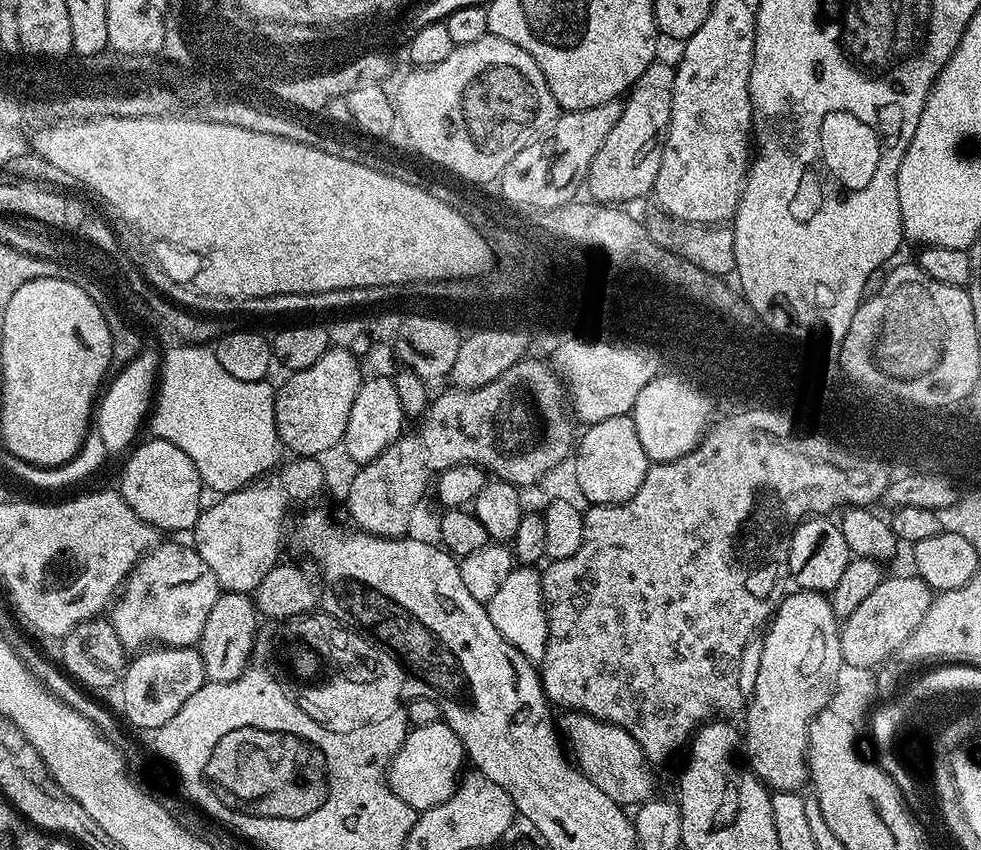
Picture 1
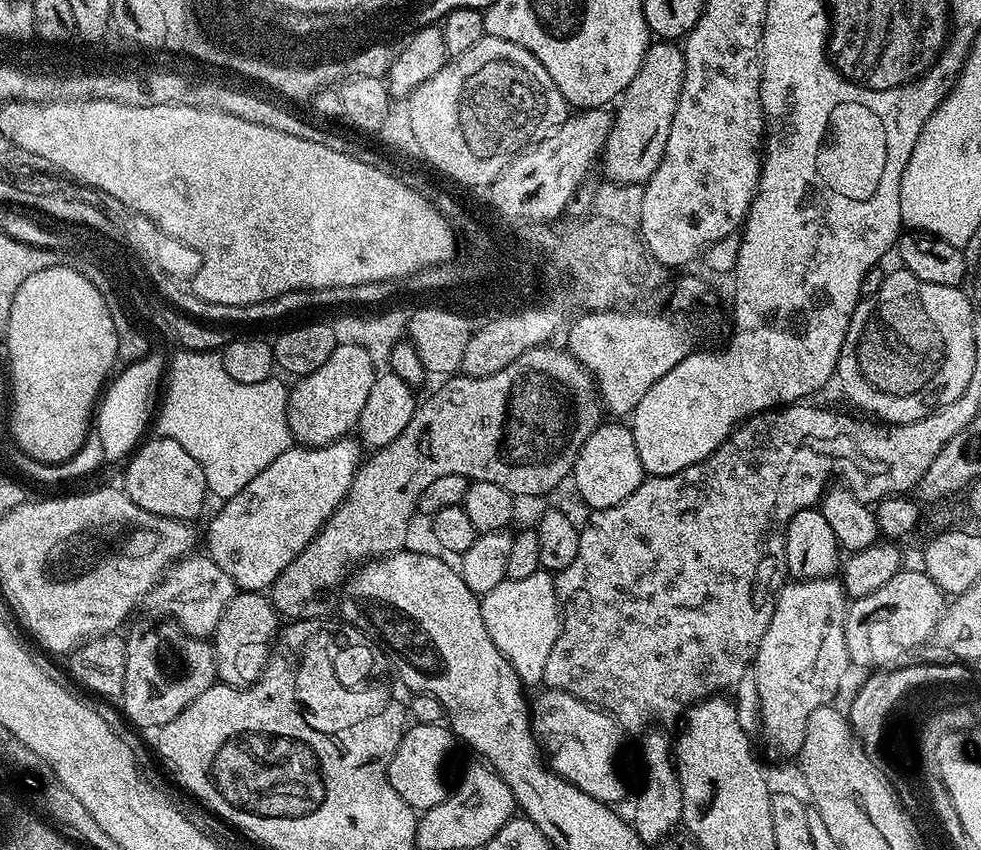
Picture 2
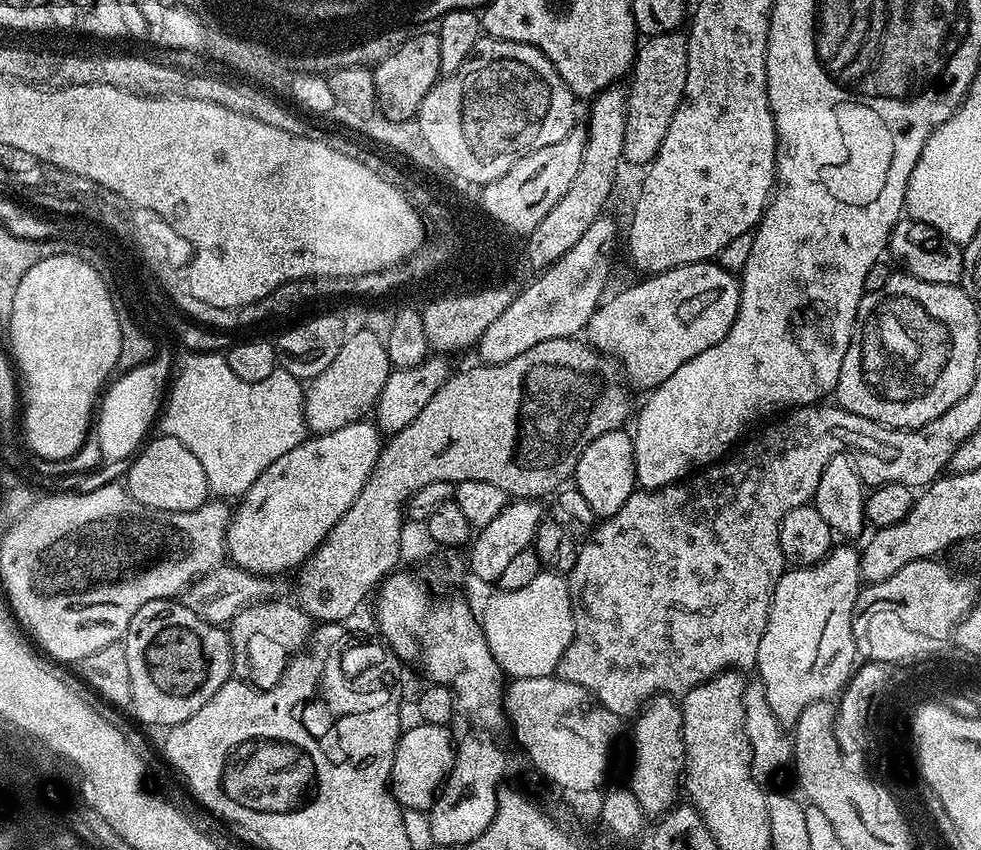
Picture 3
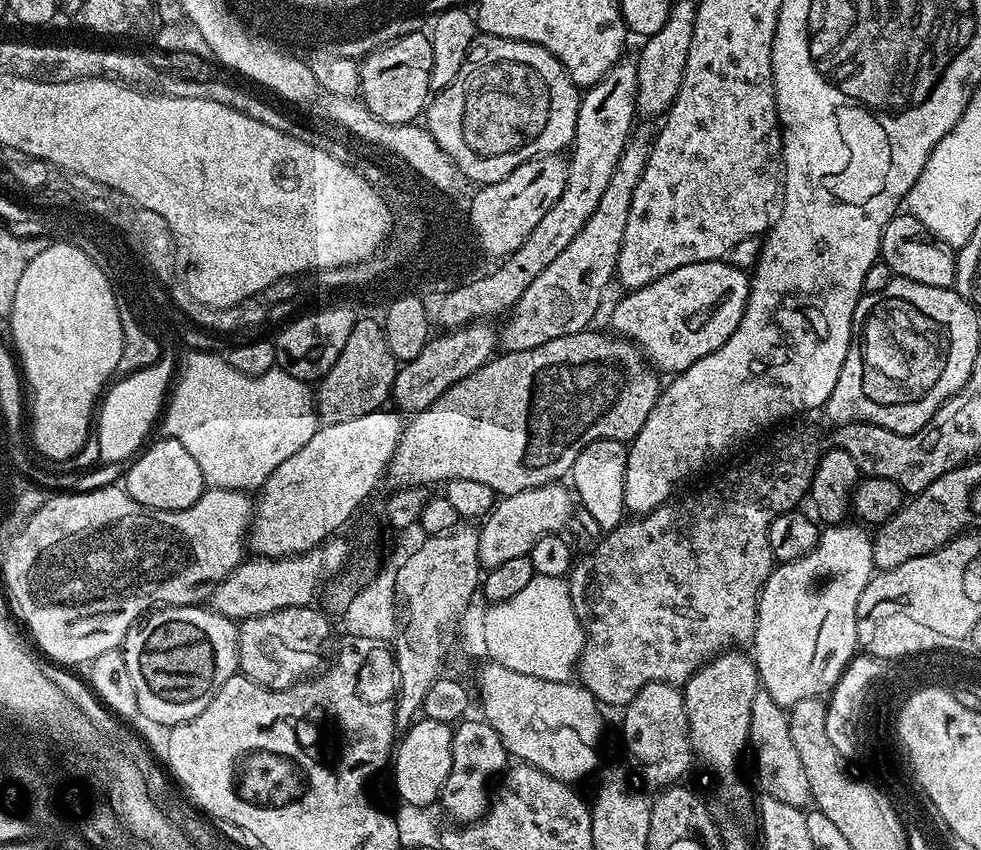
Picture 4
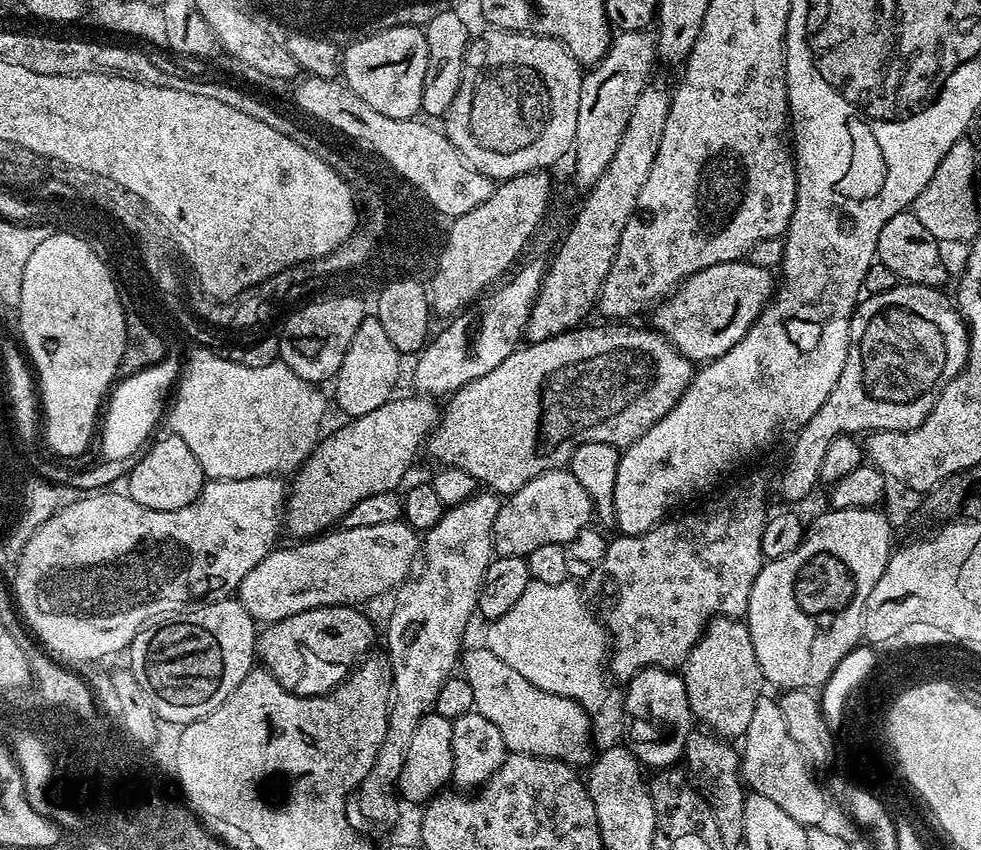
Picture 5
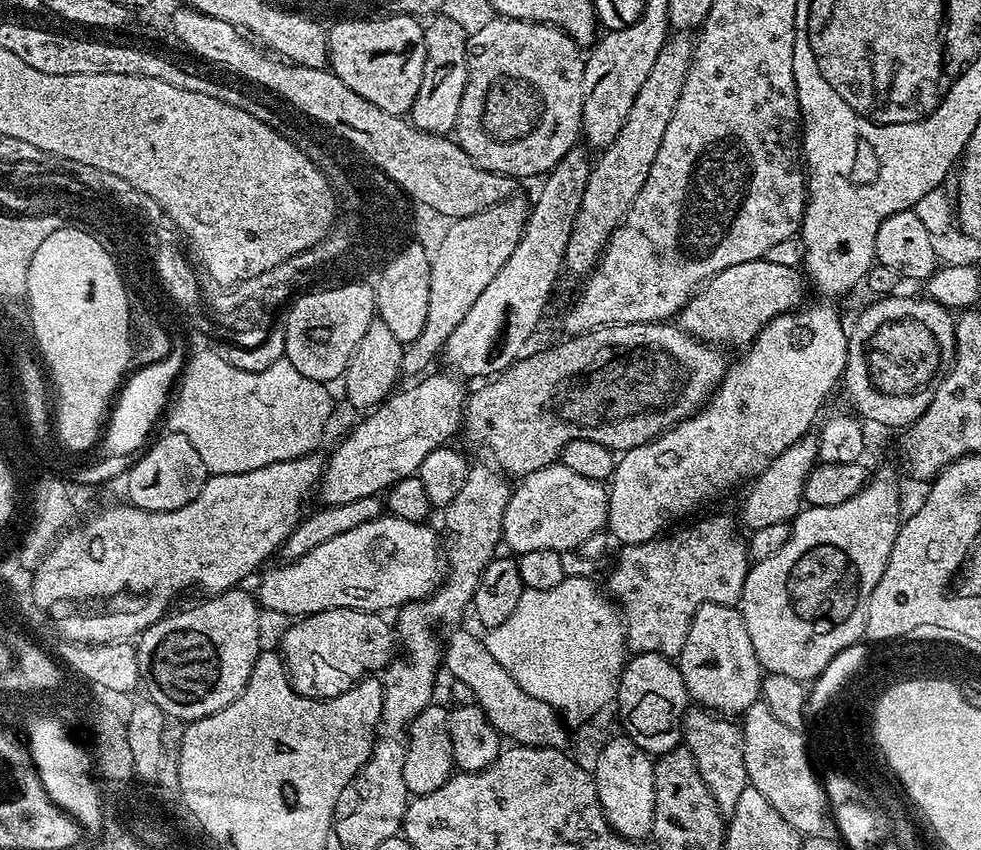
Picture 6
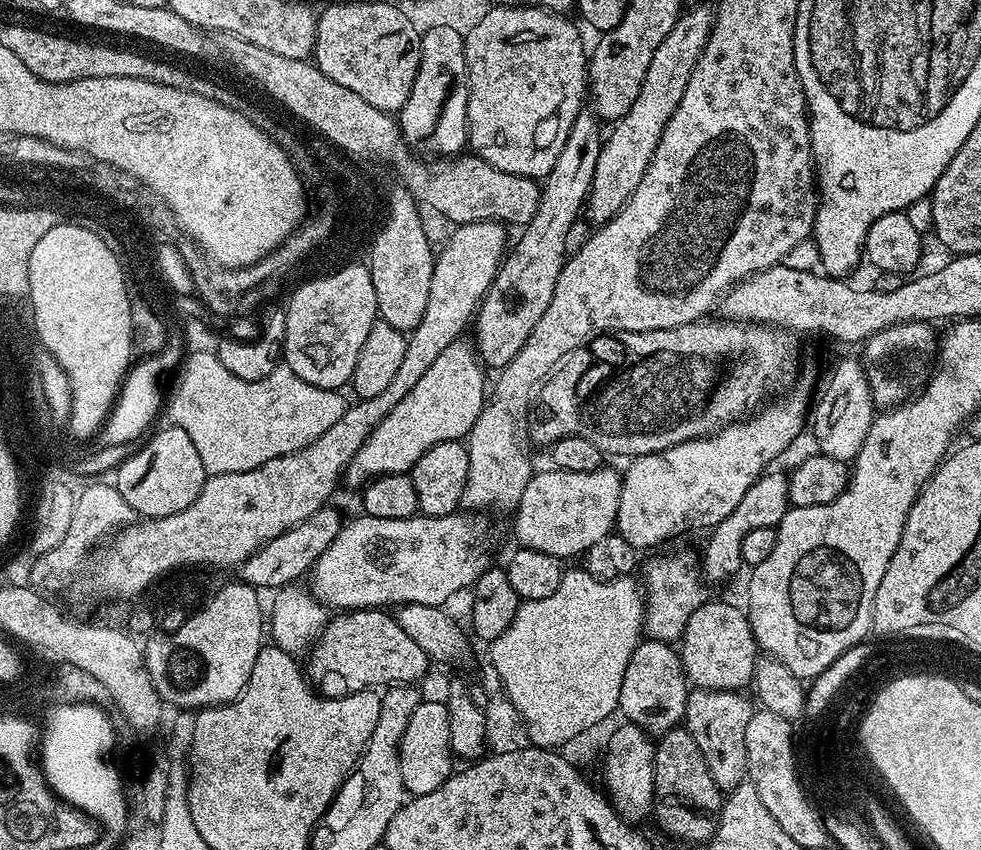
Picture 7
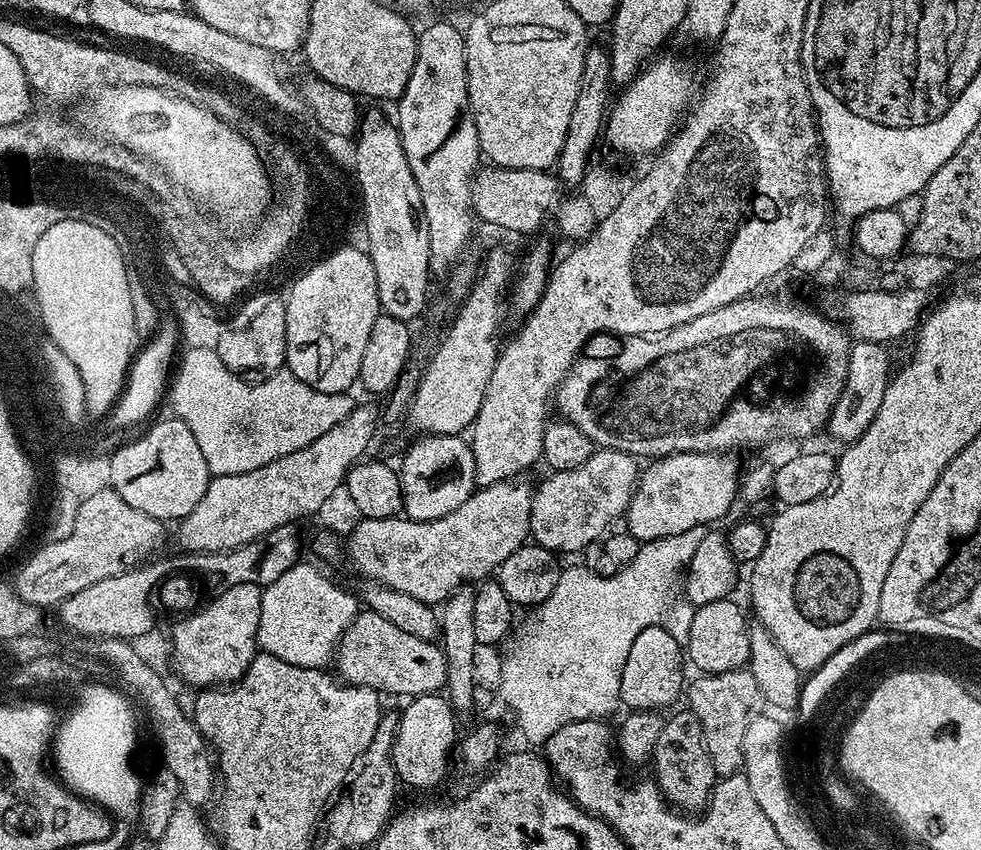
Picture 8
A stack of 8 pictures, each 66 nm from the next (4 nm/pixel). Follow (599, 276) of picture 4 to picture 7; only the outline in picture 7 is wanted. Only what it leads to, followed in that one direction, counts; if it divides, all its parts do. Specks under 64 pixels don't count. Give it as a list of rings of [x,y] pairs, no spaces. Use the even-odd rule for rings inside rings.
[[[704,4],[689,12],[688,9],[681,11],[674,30],[670,30],[670,34],[662,38],[658,50],[654,50],[650,70],[646,70],[646,78],[642,78],[642,90],[638,90],[634,106],[630,106],[624,117],[611,125],[612,133],[609,136],[607,133],[600,145],[598,166],[594,166],[594,182],[586,201],[586,216],[593,220],[593,225],[599,226],[614,218],[630,194],[638,190],[638,182],[642,182],[642,174],[646,174],[650,158],[654,158],[662,130],[666,130],[674,110],[678,110],[678,102],[682,102],[686,82],[690,82],[690,74],[712,33],[713,19],[713,9]]]

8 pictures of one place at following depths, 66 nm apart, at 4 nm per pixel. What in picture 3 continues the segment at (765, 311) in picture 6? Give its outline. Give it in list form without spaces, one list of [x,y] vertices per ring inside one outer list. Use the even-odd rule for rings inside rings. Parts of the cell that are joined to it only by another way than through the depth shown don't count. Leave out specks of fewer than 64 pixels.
[[[719,262],[674,266],[665,272],[645,275],[637,284],[622,289],[613,300],[605,299],[590,318],[586,340],[597,352],[617,361],[633,385],[636,383],[643,390],[651,390],[666,382],[678,366],[690,362],[690,358],[702,354],[702,350],[710,350],[710,346],[722,342],[738,314],[739,305],[739,279]]]

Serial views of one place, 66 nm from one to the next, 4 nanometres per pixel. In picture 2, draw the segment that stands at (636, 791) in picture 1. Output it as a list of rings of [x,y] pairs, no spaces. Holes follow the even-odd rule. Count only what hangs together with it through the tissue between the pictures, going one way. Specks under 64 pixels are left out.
[[[545,687],[544,693],[530,704],[532,733],[546,757],[546,763],[563,780],[578,786],[590,798],[609,806],[619,805],[624,796],[624,780],[616,769],[616,759],[626,733],[609,712],[566,694],[557,688]]]

